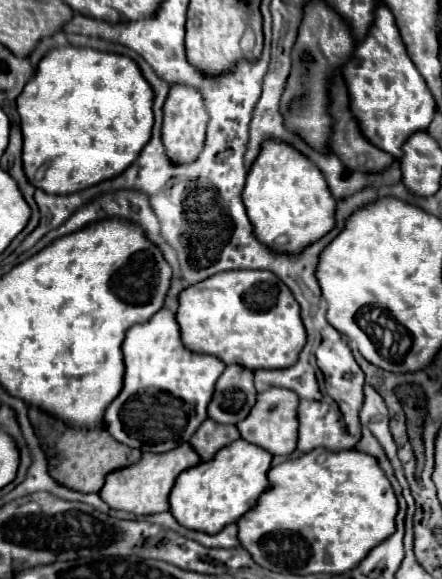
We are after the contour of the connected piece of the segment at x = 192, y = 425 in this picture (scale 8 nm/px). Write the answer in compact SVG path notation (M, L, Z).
M160 310L148 322L132 326L126 332L122 354L124 354L124 366L126 366L124 386L118 398L108 406L104 416L106 430L110 430L112 438L122 442L124 446L138 448L142 452L154 452L154 454L164 454L168 450L178 448L182 442L190 442L198 426L206 420L206 408L210 404L214 384L224 372L224 364L218 358L184 350L180 342L176 316L174 312L168 312L168 310Z

